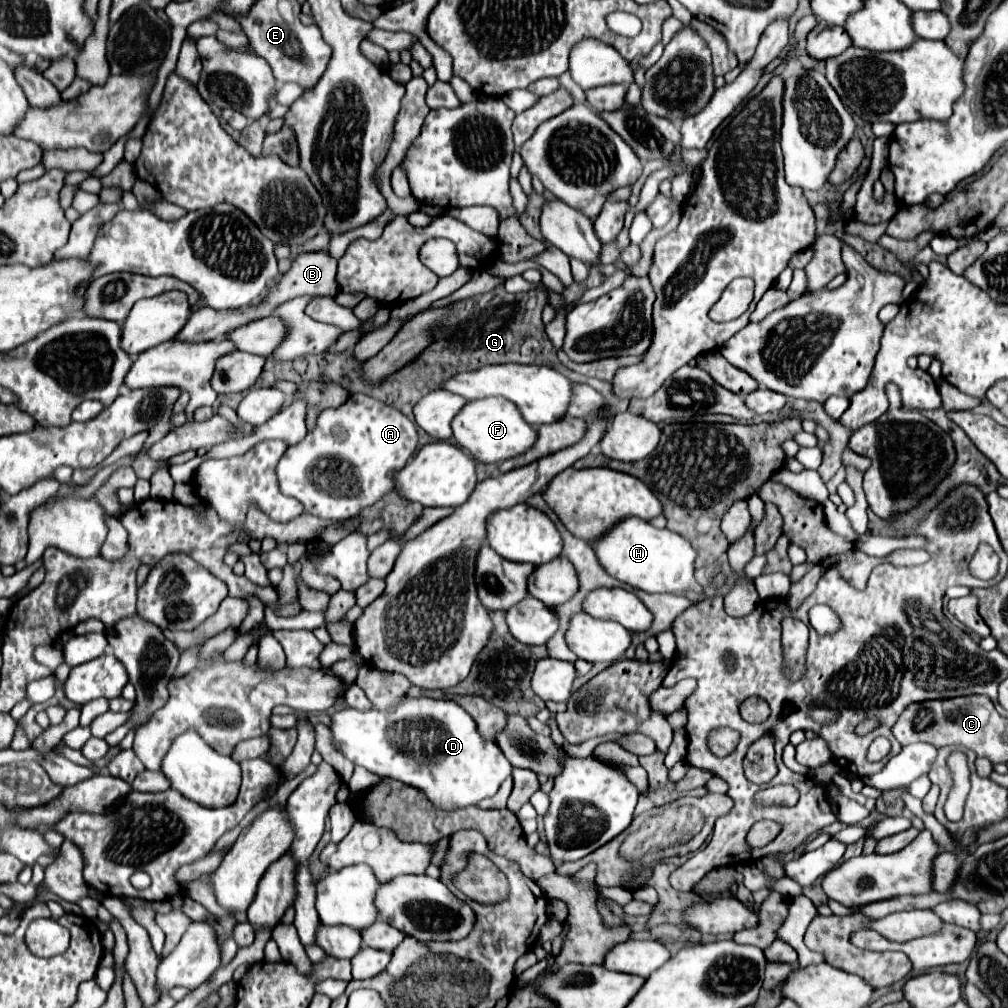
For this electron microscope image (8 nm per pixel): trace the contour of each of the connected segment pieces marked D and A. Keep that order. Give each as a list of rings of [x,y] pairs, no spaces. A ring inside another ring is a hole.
[[[408,699],[404,705],[398,705],[392,713],[380,713],[378,709],[370,709],[368,713],[360,713],[356,709],[342,709],[330,715],[330,731],[332,745],[354,765],[360,765],[380,777],[398,779],[406,785],[418,787],[428,793],[428,797],[440,809],[456,809],[478,805],[482,799],[492,797],[500,783],[512,773],[512,765],[500,751],[496,743],[484,743],[476,723],[472,717],[456,703],[448,699]]]
[[[354,393],[344,405],[324,409],[318,415],[316,427],[304,441],[286,449],[276,473],[282,493],[296,497],[306,513],[320,519],[342,521],[390,493],[394,481],[388,473],[402,469],[416,447],[418,433],[412,421],[374,397]]]

